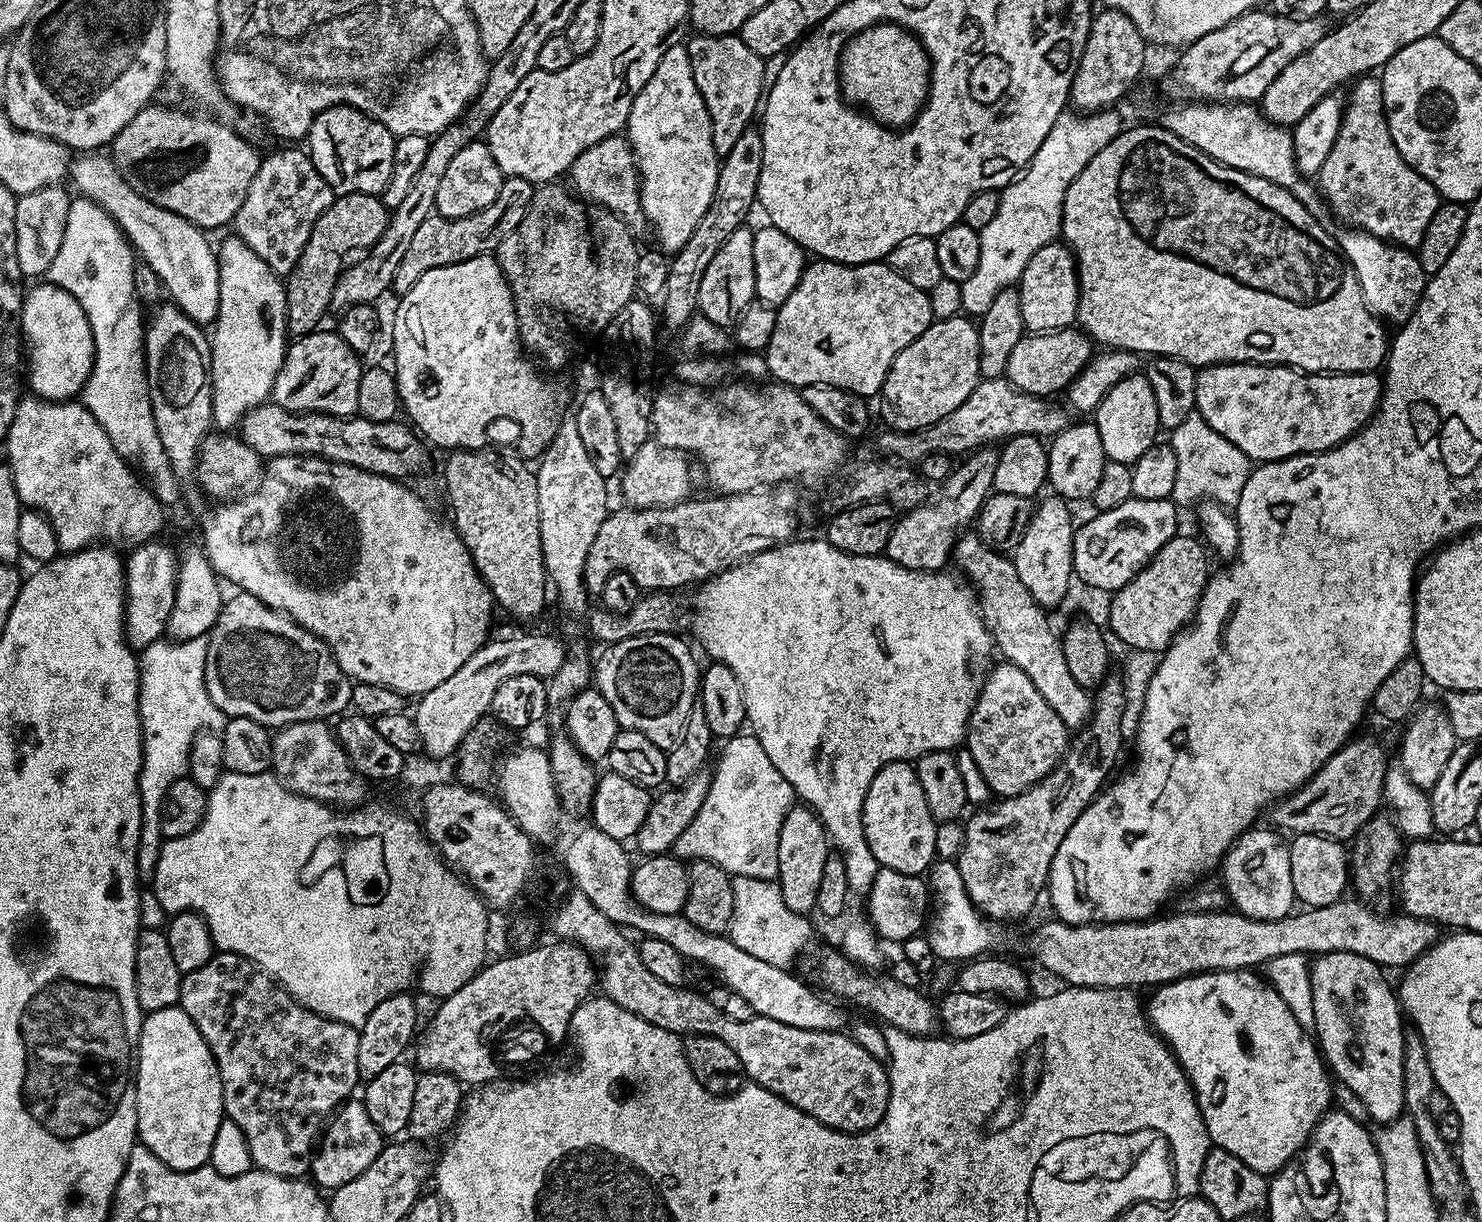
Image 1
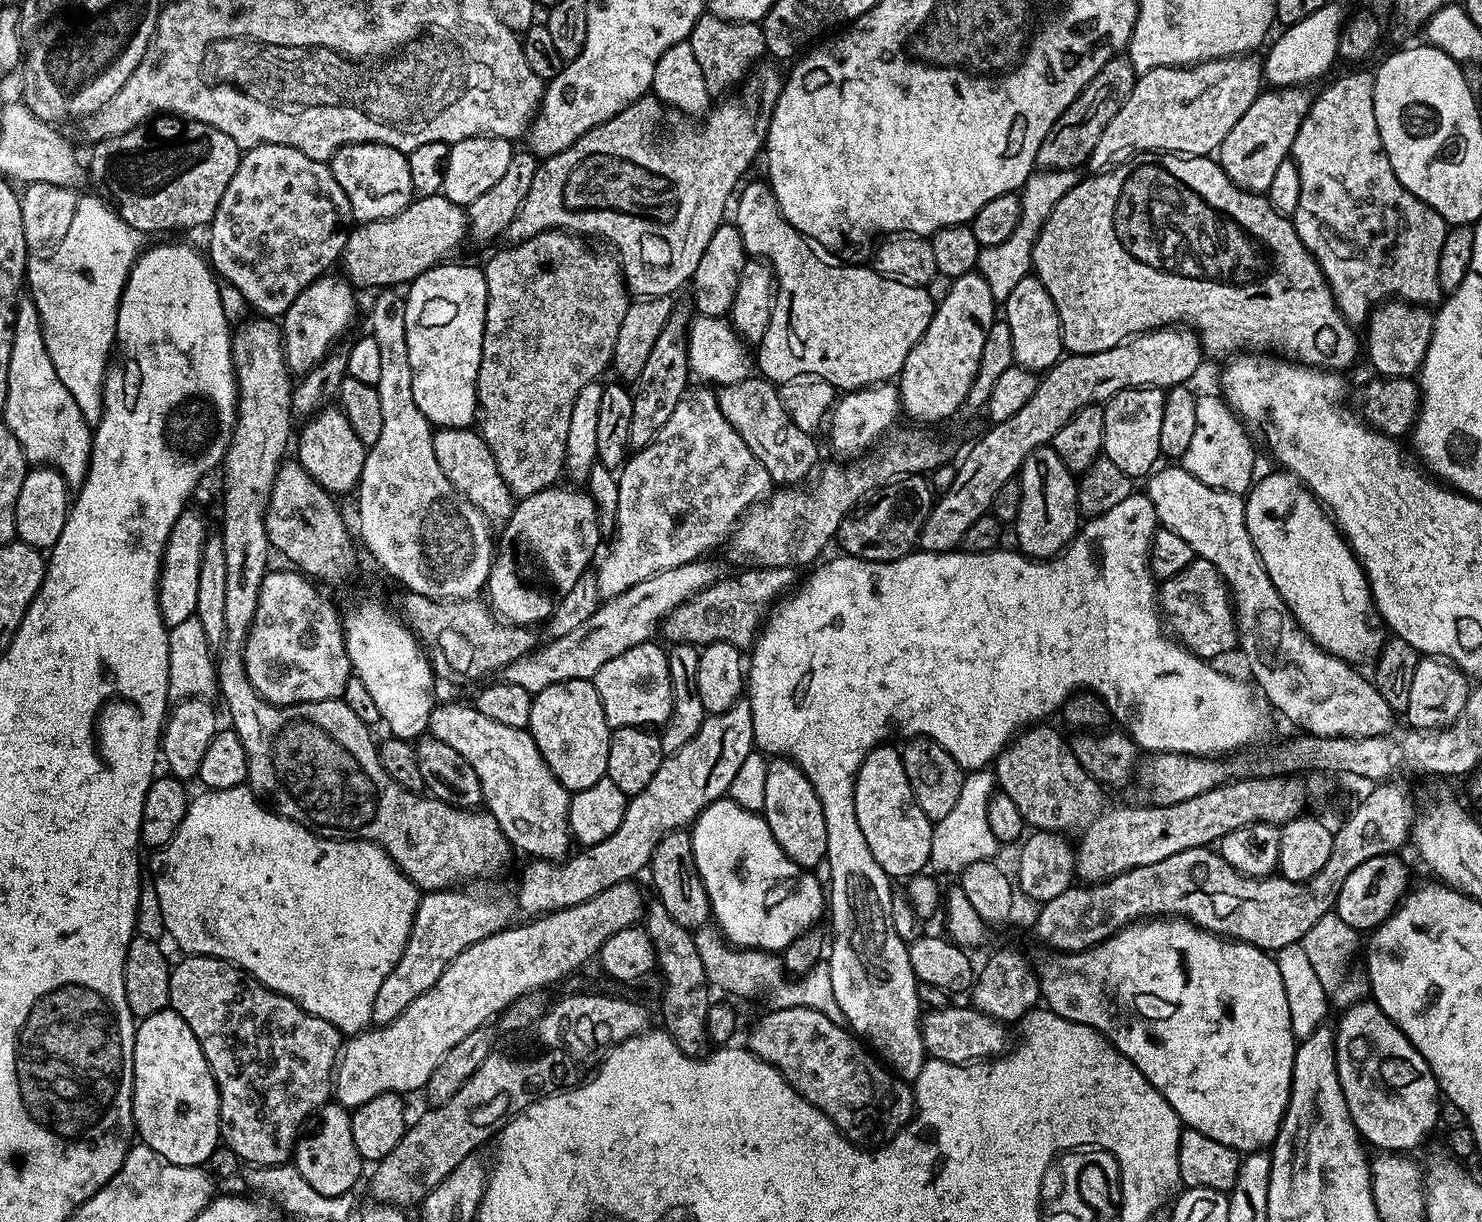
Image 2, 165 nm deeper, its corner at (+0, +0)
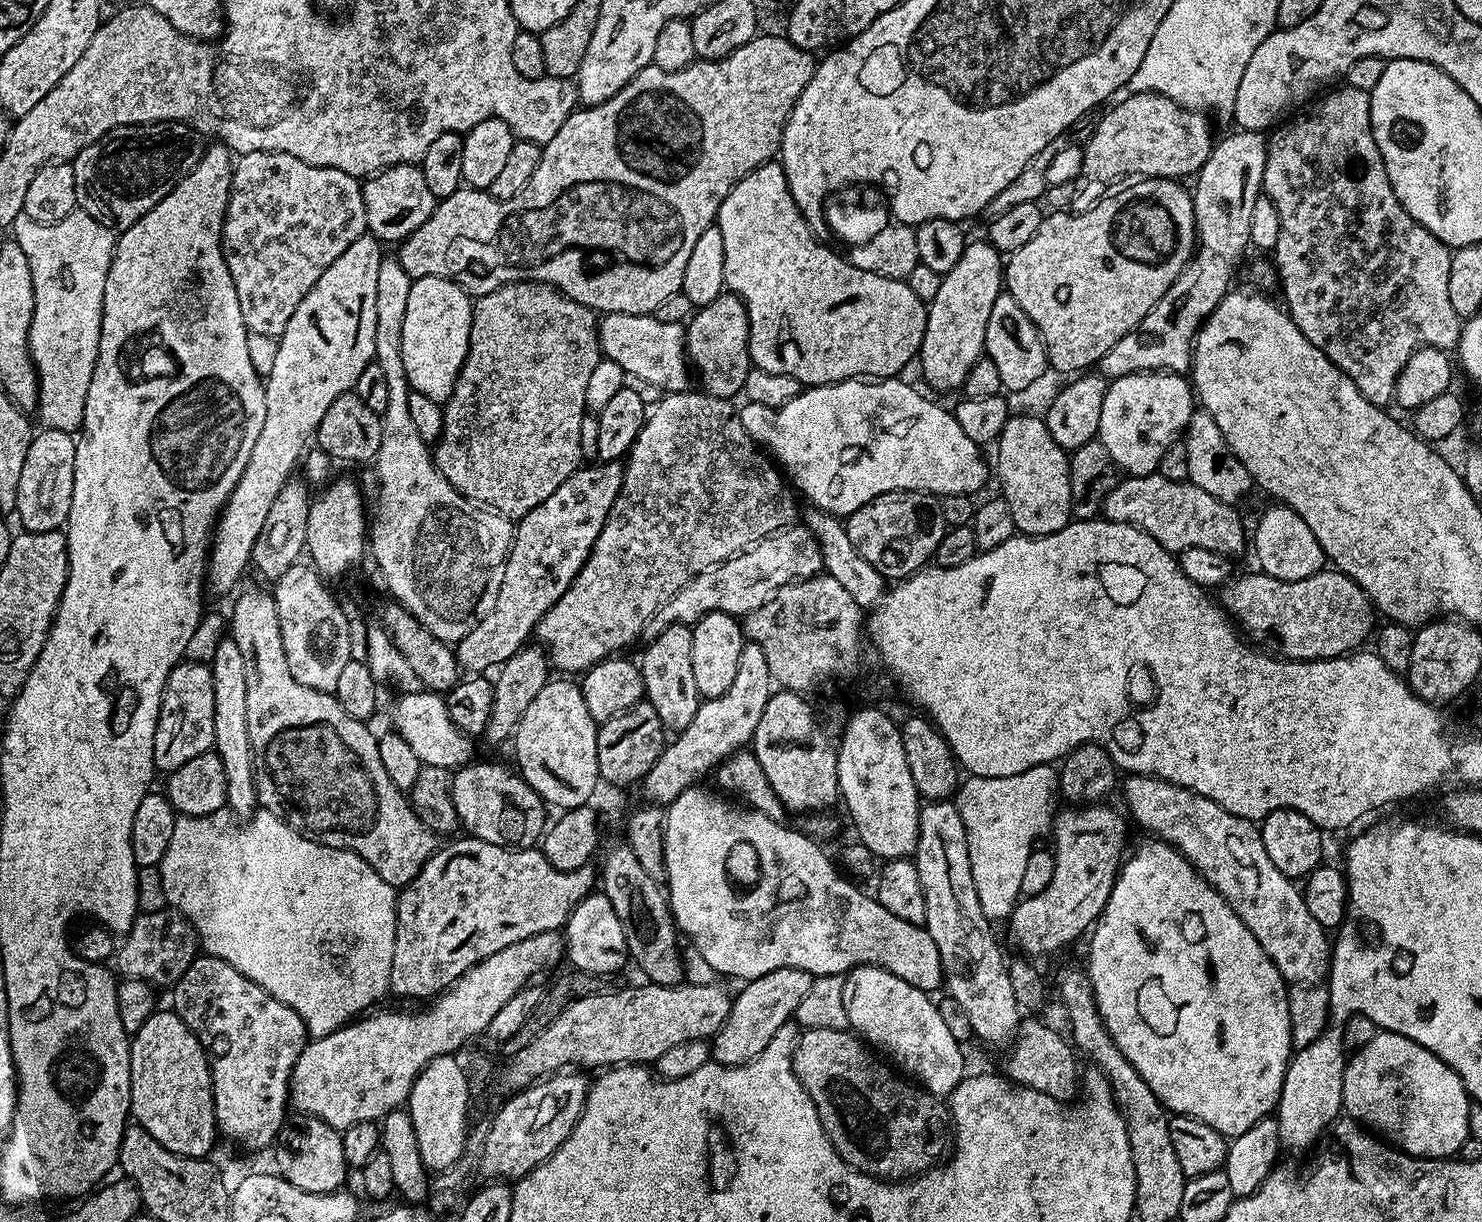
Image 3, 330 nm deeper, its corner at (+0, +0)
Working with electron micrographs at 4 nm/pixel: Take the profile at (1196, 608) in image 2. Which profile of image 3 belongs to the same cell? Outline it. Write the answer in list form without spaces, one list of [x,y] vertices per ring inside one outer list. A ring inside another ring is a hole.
[[[1253,570],[1248,572],[1245,576],[1240,574],[1233,575],[1232,579],[1227,584],[1223,585],[1218,592],[1218,603],[1229,617],[1238,625],[1239,631],[1243,633],[1245,637],[1255,647],[1274,656],[1281,657],[1286,660],[1329,660],[1335,656],[1347,656],[1359,649],[1360,644],[1364,639],[1371,637],[1374,632],[1372,628],[1372,616],[1374,617],[1374,609],[1372,607],[1372,601],[1368,599],[1368,596],[1355,584],[1345,572],[1338,572],[1335,570],[1321,570],[1310,574],[1306,578],[1298,578],[1297,580],[1279,580],[1273,576],[1268,576],[1264,572],[1259,570]]]

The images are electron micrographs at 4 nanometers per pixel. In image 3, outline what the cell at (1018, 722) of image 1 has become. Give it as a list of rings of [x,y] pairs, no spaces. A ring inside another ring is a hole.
[[[1103,803],[1091,806],[1068,806],[1065,812],[1057,811],[1054,823],[1050,829],[1050,836],[1056,839],[1054,847],[1055,864],[1053,877],[1046,890],[1033,896],[1024,896],[1011,909],[1012,917],[1008,920],[1008,936],[1021,948],[1019,950],[1025,957],[1048,956],[1067,944],[1072,944],[1080,935],[1087,933],[1102,914],[1106,902],[1110,898],[1110,890],[1114,890],[1116,874],[1122,867],[1126,856],[1124,843],[1128,840],[1128,828],[1124,825],[1125,817],[1112,808],[1104,808]]]

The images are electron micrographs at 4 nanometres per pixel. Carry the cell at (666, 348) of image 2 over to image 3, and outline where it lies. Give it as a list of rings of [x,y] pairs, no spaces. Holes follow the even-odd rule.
[[[621,461],[596,462],[588,468],[581,466],[558,486],[558,490],[554,490],[554,494],[550,494],[550,498],[546,498],[546,502],[534,506],[534,510],[518,521],[490,614],[454,645],[457,665],[465,673],[484,674],[489,671],[487,668],[499,669],[533,639],[542,617],[564,597],[588,561],[612,503],[621,490],[624,469]]]

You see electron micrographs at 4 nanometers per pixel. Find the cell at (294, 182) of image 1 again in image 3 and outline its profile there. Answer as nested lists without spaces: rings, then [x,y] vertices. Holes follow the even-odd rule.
[[[285,152],[243,153],[232,165],[228,205],[224,211],[224,229],[220,232],[220,249],[224,251],[224,261],[230,270],[230,278],[234,282],[234,290],[238,294],[244,326],[249,333],[280,337],[286,330],[286,322],[290,322],[290,314],[294,314],[294,310],[298,310],[298,302],[302,302],[302,298],[306,298],[306,294],[314,286],[314,282],[318,282],[318,278],[322,278],[322,274],[332,265],[334,258],[338,258],[338,254],[342,254],[342,250],[346,250],[346,246],[350,246],[350,242],[354,242],[367,232],[364,189],[357,177],[346,174],[342,170],[307,164],[294,158],[294,154]]]

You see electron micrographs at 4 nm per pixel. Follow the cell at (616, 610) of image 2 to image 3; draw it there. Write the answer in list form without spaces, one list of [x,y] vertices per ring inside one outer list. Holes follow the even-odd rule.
[[[797,522],[791,528],[781,528],[778,532],[771,532],[766,538],[762,538],[751,548],[731,556],[729,560],[723,560],[714,568],[708,568],[702,574],[698,574],[666,606],[662,606],[653,614],[650,623],[645,626],[643,635],[651,638],[662,634],[675,624],[697,624],[706,614],[711,612],[725,612],[737,618],[743,618],[748,613],[758,610],[782,586],[792,583],[794,580],[808,580],[812,576],[821,575],[825,571],[823,554],[820,544],[814,534]]]

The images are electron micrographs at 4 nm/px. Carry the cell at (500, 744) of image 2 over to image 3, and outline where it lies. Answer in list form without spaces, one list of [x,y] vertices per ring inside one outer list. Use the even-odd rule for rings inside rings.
[[[421,690],[419,692],[405,692],[399,697],[396,709],[392,716],[396,719],[395,731],[414,750],[421,765],[442,766],[449,770],[455,770],[471,761],[473,737],[467,736],[462,730],[454,726],[454,722],[448,713],[445,697],[438,692]]]

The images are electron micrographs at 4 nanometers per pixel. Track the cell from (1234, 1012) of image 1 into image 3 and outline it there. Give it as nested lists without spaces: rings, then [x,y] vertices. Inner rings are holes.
[[[1148,838],[1145,844],[1131,849],[1130,855],[1123,861],[1116,874],[1114,890],[1110,890],[1110,898],[1102,910],[1102,914],[1091,929],[1092,945],[1088,948],[1088,968],[1086,975],[1092,987],[1092,996],[1096,1000],[1096,1009],[1118,1050],[1142,1074],[1146,1086],[1154,1090],[1161,1104],[1169,1113],[1178,1116],[1191,1116],[1193,1120],[1202,1122],[1214,1130],[1218,1130],[1225,1138],[1233,1138],[1246,1133],[1260,1119],[1271,1117],[1277,1111],[1282,1094],[1283,1080],[1288,1065],[1294,1055],[1292,1047],[1292,1031],[1290,1030],[1290,1006],[1288,1005],[1289,985],[1278,974],[1278,966],[1270,962],[1266,950],[1246,930],[1246,926],[1234,914],[1234,910],[1223,900],[1216,889],[1210,887],[1204,877],[1197,872],[1189,860],[1185,860],[1181,852],[1162,840]]]

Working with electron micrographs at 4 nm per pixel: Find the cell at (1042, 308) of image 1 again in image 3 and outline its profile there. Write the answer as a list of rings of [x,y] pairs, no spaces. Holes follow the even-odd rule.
[[[1007,290],[1001,291],[1000,296],[994,298],[994,306],[990,306],[984,352],[987,359],[994,362],[998,370],[1000,387],[1005,393],[1026,391],[1031,384],[1038,383],[1043,378],[1044,371],[1049,371],[1050,368],[1044,339],[1041,338],[1034,322],[1030,322],[1026,310],[1022,310],[1022,306],[1014,302],[1014,298]]]

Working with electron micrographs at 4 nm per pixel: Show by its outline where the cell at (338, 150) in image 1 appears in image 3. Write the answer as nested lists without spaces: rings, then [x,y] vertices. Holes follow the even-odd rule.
[[[399,164],[384,168],[363,181],[364,209],[368,232],[381,242],[404,240],[430,218],[435,210],[438,197],[430,194],[430,186],[426,186],[426,178],[420,167],[414,164]]]

